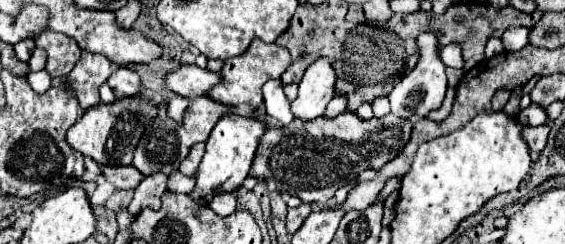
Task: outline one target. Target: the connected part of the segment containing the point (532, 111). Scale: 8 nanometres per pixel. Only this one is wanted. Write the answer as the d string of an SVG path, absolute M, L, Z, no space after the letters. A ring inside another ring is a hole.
M529 105L527 107L527 117L517 117L517 121L521 123L521 125L529 125L529 127L537 127L537 125L543 125L543 121L545 121L545 109L539 109L537 105Z

